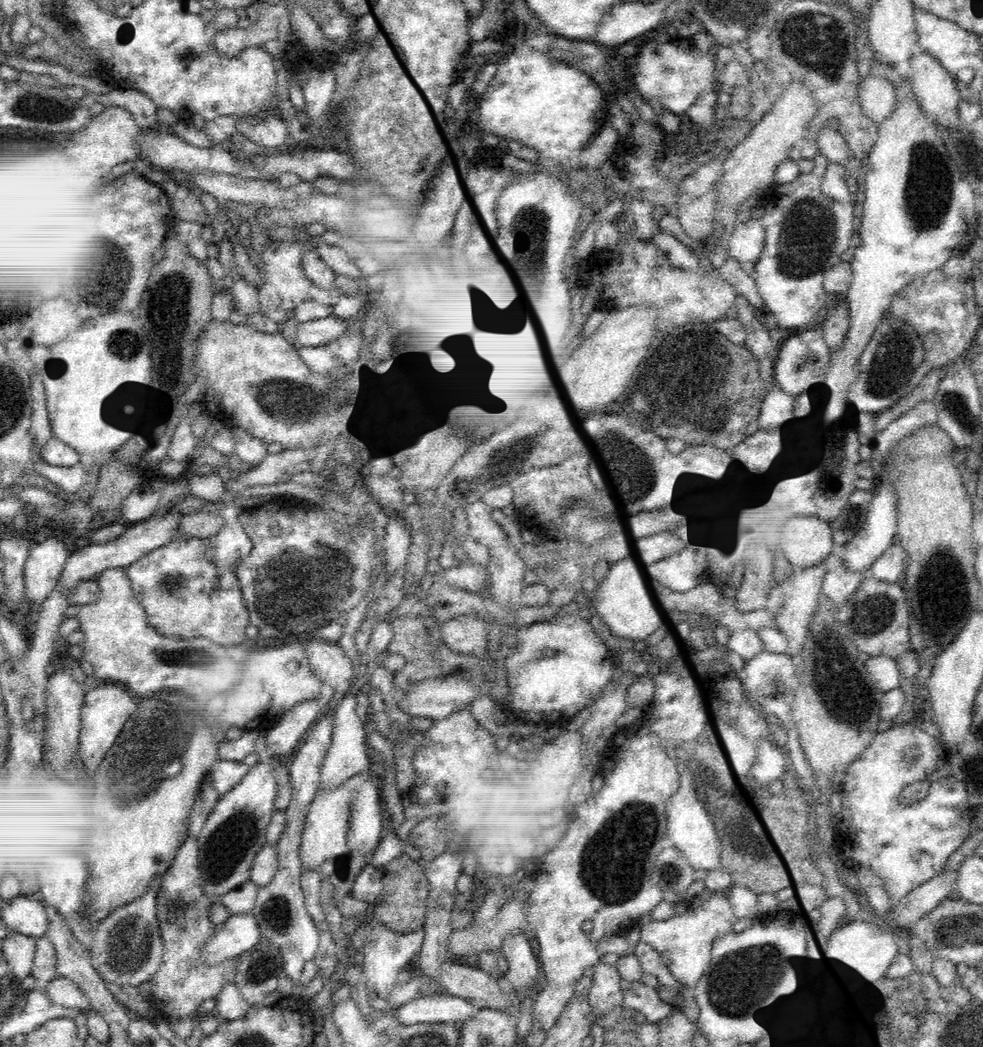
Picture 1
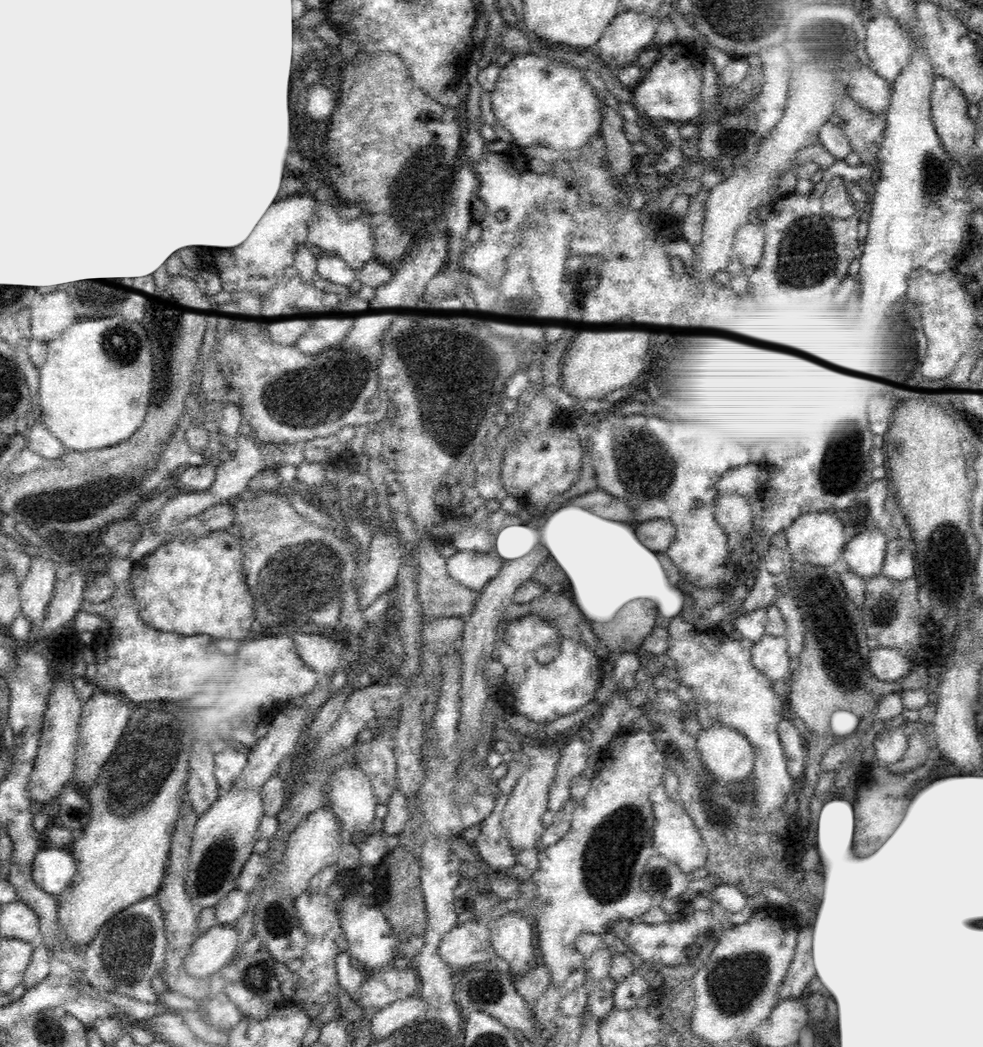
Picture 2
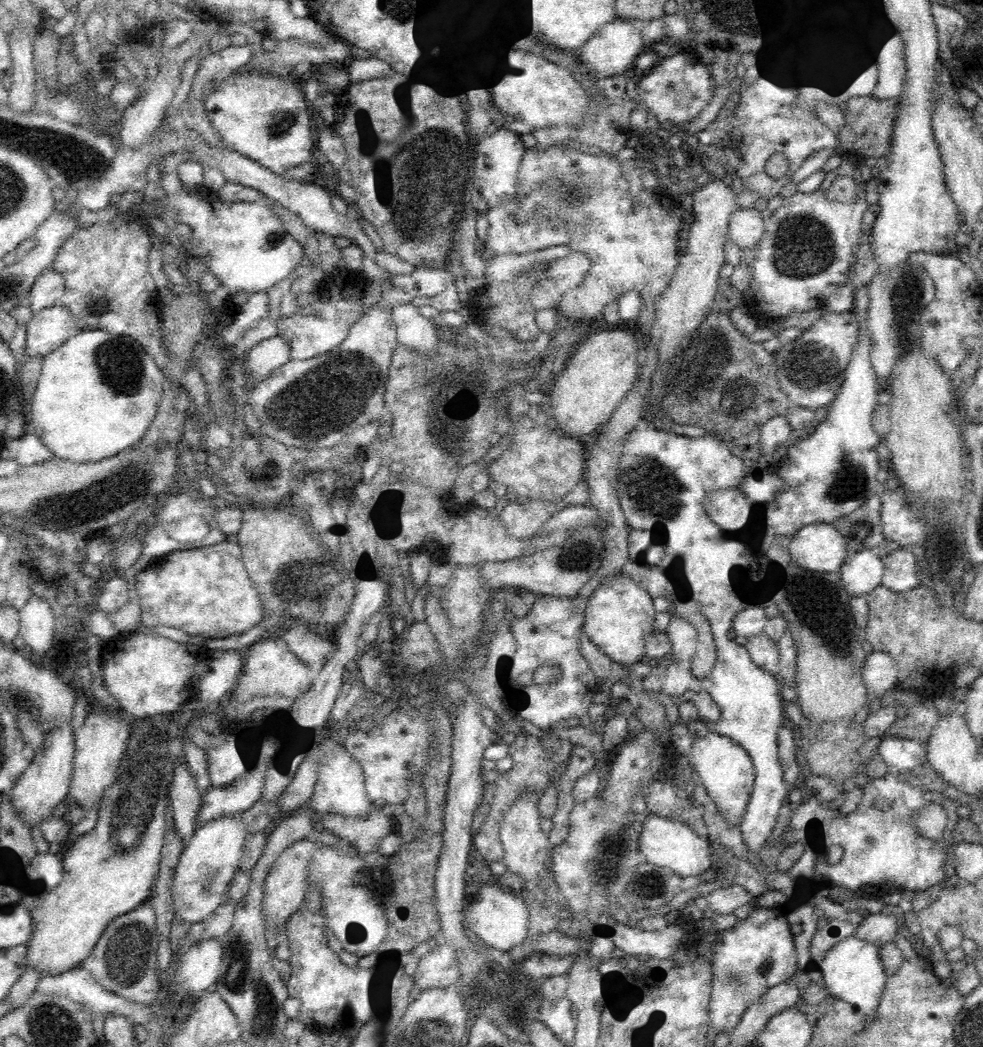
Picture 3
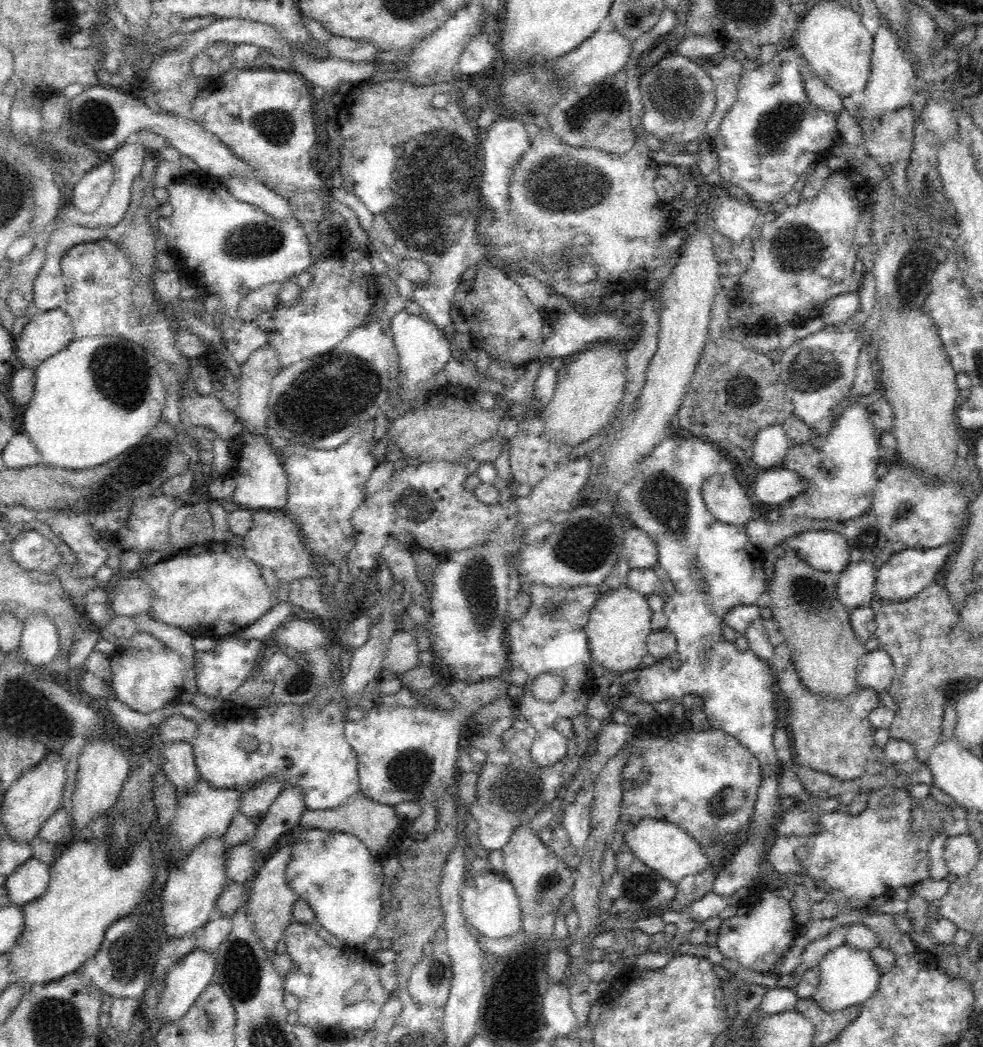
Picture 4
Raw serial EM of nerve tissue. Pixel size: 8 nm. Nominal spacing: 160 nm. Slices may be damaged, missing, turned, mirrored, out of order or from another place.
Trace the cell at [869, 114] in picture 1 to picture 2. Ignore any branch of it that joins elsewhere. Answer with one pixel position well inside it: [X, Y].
[813, 87]

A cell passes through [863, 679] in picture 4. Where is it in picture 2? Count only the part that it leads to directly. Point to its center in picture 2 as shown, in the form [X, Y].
[889, 664]

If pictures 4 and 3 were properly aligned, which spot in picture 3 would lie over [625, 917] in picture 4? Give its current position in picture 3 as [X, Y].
[625, 917]

